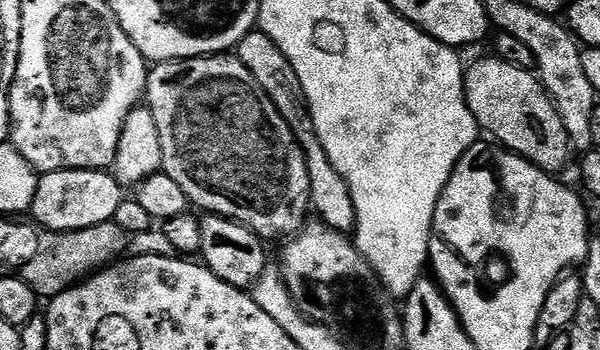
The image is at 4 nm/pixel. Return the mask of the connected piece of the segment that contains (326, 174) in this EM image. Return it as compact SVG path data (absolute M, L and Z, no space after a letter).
M255 29L238 42L236 57L245 65L248 73L256 77L256 85L260 85L260 89L268 93L268 101L276 105L280 117L284 117L288 129L292 129L294 140L304 153L308 165L310 206L313 214L315 216L318 214L317 218L334 231L353 232L358 218L356 217L356 205L352 201L352 193L344 177L340 177L340 173L332 165L328 153L324 153L324 145L316 133L316 125L314 118L310 116L310 104L306 102L306 94L300 85L300 77L288 61L288 57L280 49L280 45L276 45L276 41L272 41L272 37L268 37L261 29Z

